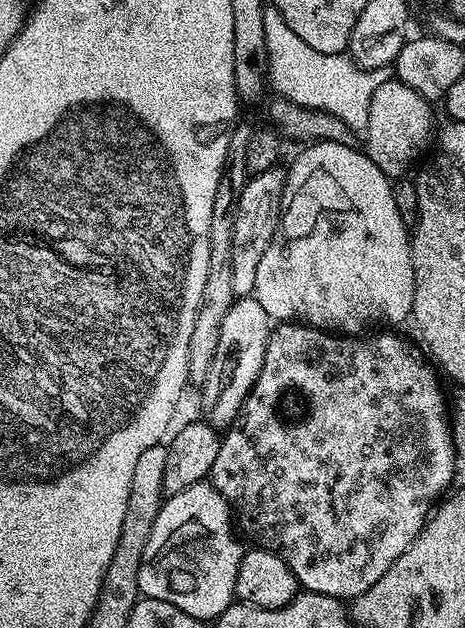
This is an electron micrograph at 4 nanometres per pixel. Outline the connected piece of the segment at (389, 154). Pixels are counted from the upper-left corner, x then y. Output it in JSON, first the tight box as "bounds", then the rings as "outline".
{"bounds":[366,78,432,180],"outline":[[[397,78],[379,83],[367,106],[368,147],[366,153],[384,174],[394,180],[403,177],[410,163],[424,149],[432,134],[431,103]]]}

